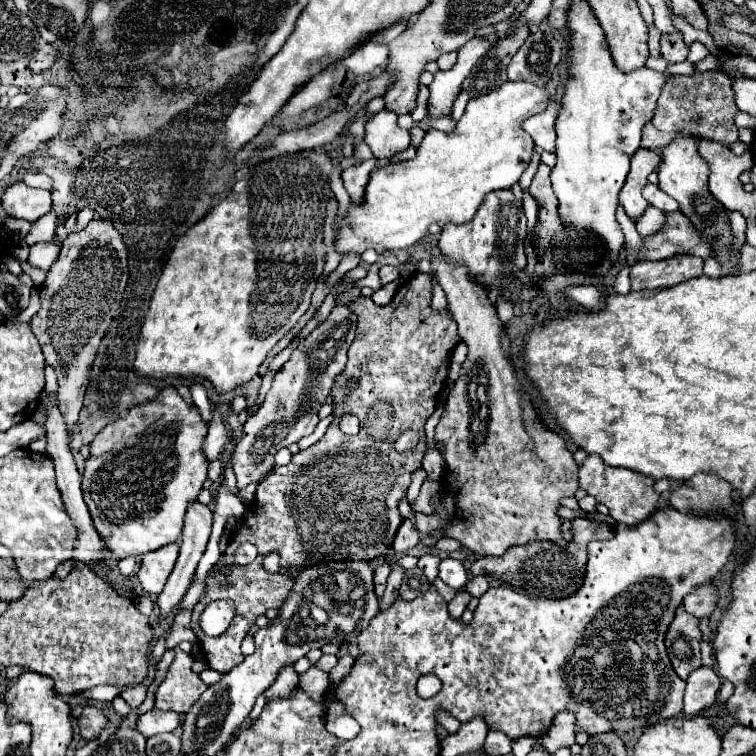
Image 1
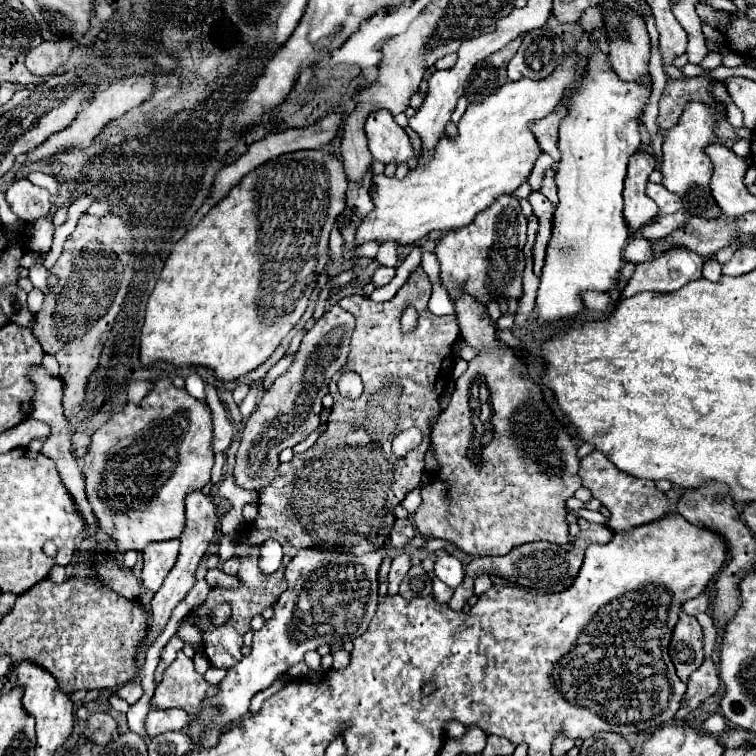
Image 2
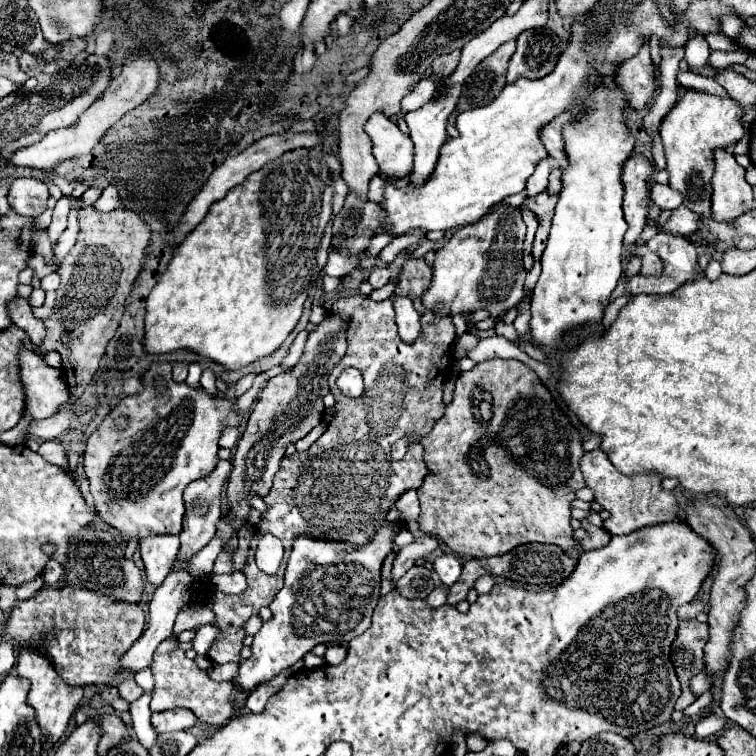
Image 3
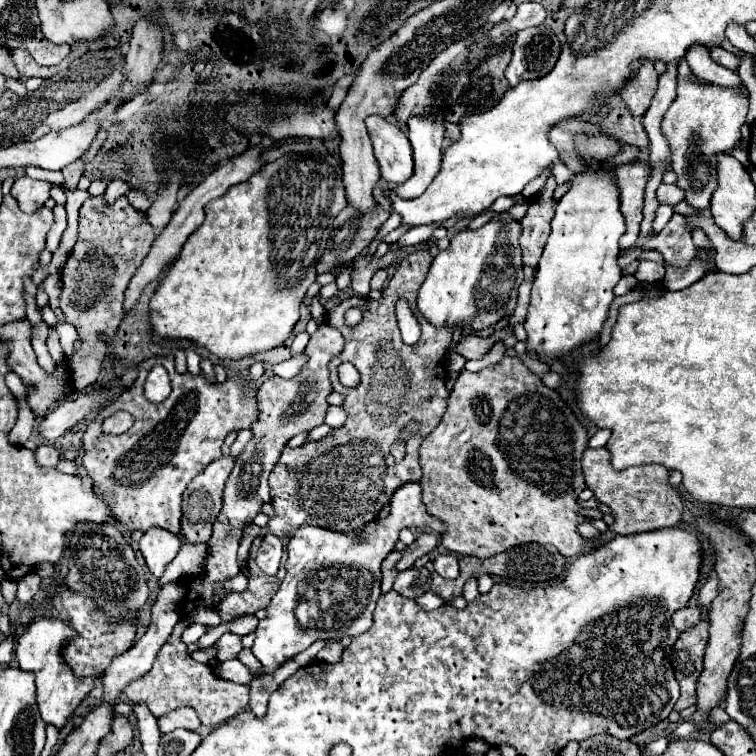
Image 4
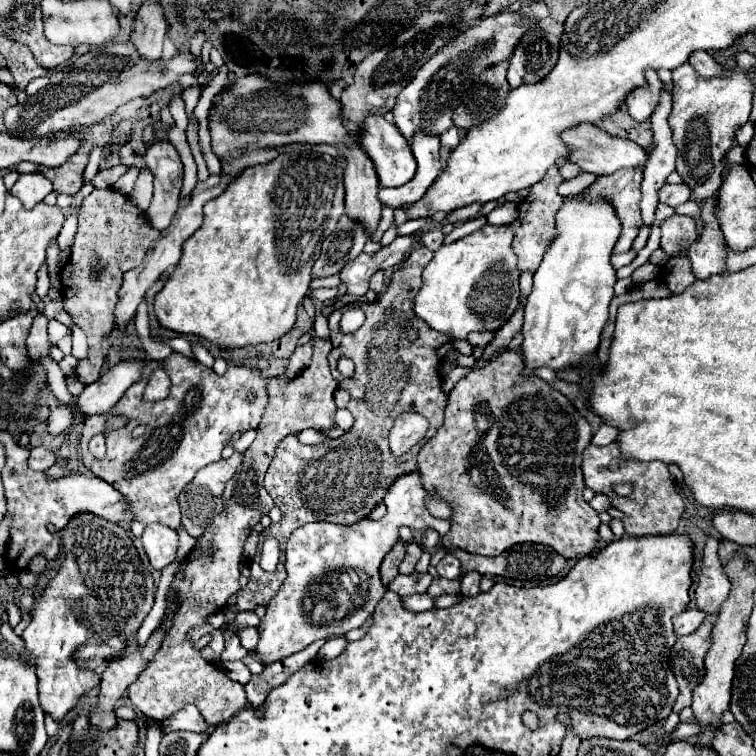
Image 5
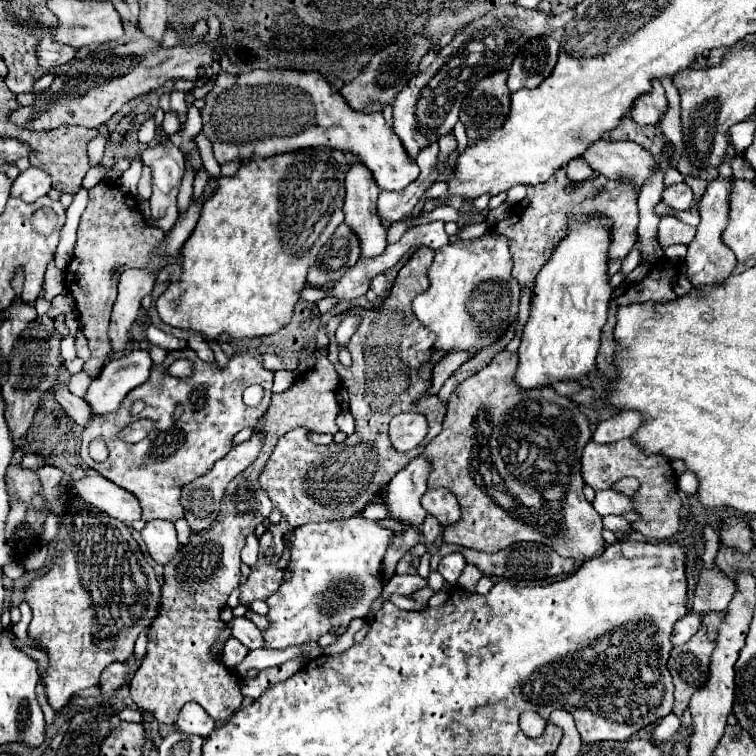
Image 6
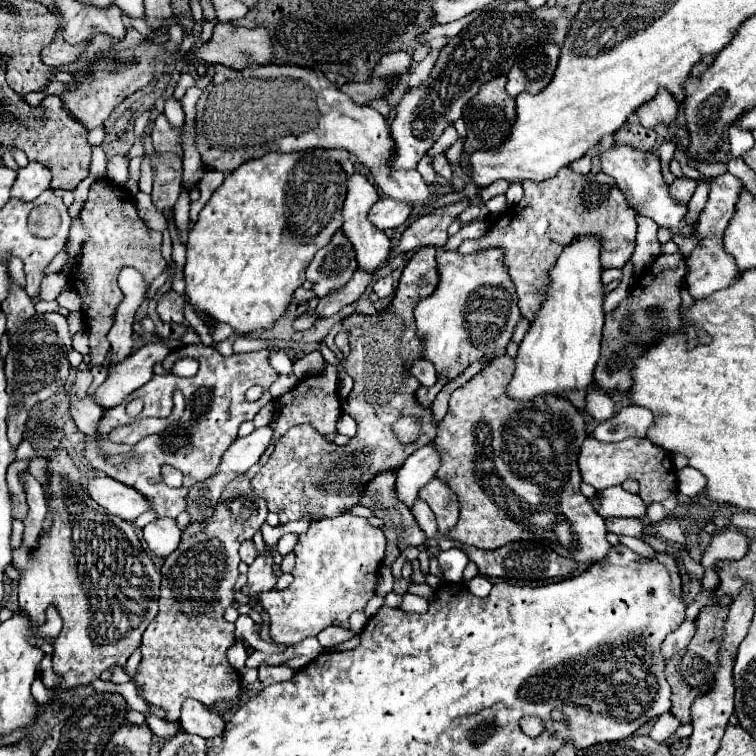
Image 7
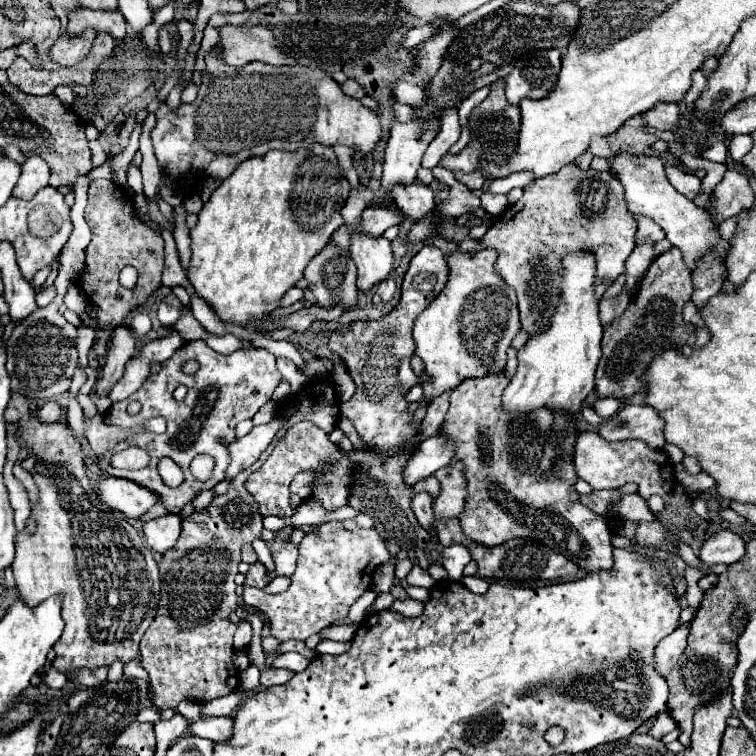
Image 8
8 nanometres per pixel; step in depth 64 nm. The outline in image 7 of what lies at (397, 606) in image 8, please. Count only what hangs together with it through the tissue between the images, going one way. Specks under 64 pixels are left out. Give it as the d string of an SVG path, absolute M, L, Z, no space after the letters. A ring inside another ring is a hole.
M404 594L402 598L402 604L398 606L402 612L416 612L416 614L422 614L424 610L428 610L428 600L424 598L418 598L414 594Z

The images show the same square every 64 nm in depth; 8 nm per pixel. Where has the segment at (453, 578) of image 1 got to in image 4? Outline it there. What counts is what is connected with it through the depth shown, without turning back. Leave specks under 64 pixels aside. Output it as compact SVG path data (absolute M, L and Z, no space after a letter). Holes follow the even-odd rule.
M440 554L434 560L434 570L442 576L442 578L456 578L458 576L458 558L454 554Z

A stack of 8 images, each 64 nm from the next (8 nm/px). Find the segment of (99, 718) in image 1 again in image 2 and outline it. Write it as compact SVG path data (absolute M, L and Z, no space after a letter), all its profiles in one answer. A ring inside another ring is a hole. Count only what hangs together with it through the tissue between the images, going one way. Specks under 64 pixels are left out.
M98 712L98 714L90 714L86 720L86 736L94 742L94 744L108 744L114 738L114 730L118 730L116 720L106 714L106 712Z

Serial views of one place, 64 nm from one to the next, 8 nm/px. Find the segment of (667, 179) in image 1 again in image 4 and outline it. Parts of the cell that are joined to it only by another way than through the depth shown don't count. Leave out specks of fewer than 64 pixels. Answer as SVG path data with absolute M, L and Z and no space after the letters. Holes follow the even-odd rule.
M682 60L678 64L676 98L664 116L662 132L670 142L672 170L678 174L678 186L686 192L686 202L698 210L706 210L718 184L718 154L730 152L740 140L740 126L748 114L748 92L744 86L724 88L718 84L698 84L690 76L692 70Z

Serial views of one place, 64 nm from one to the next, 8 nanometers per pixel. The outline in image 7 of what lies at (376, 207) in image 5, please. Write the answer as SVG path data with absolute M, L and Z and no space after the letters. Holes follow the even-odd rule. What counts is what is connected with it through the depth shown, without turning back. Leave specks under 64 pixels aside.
M354 174L350 180L348 180L348 196L346 196L346 202L344 202L344 208L342 208L342 216L344 216L344 224L342 224L342 230L344 234L348 236L348 240L352 242L354 246L354 252L356 252L356 262L358 262L358 268L368 272L368 274L378 274L382 268L384 268L384 262L388 260L392 248L390 248L390 238L384 234L384 232L378 232L366 218L368 210L376 204L378 200L378 192L376 188L366 180L366 176L362 174Z

